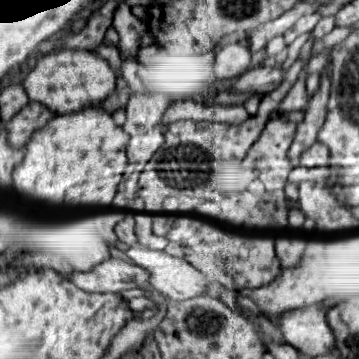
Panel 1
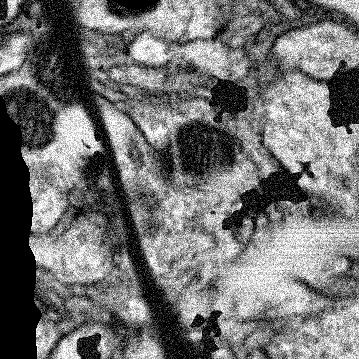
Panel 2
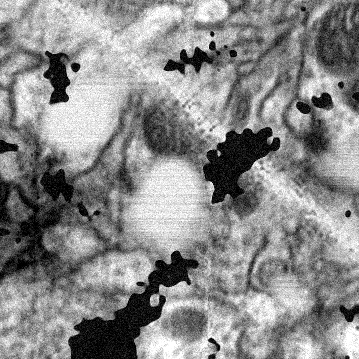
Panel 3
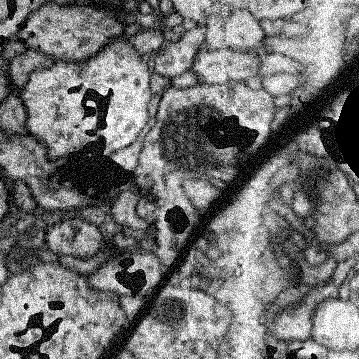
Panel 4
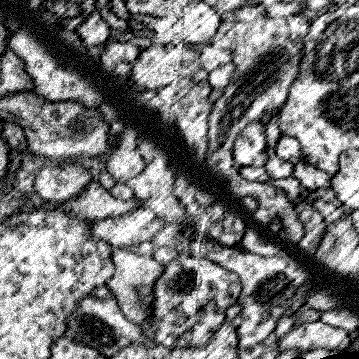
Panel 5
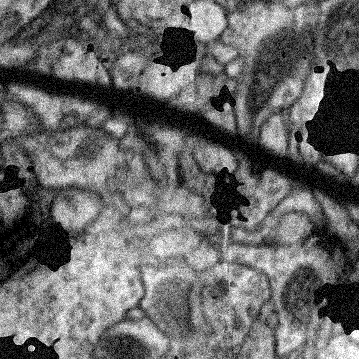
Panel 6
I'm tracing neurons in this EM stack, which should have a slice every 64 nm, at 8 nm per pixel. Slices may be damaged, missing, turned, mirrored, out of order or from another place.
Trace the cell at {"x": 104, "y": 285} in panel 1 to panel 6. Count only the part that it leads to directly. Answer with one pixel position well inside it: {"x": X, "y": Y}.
{"x": 175, "y": 245}

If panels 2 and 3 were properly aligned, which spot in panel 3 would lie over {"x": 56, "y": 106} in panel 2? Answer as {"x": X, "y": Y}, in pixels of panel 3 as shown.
{"x": 355, "y": 77}

